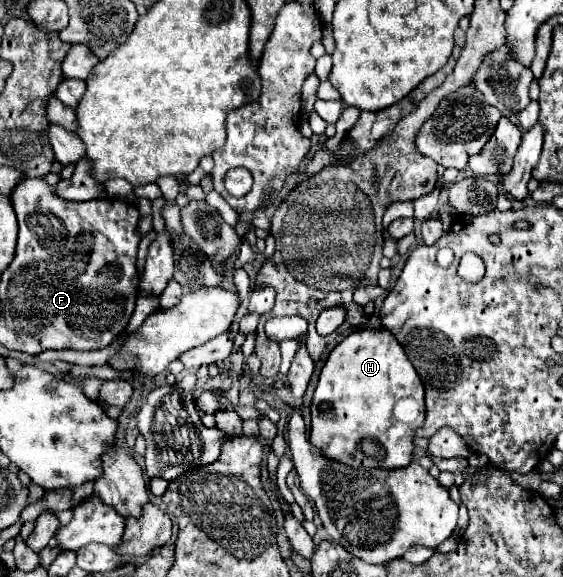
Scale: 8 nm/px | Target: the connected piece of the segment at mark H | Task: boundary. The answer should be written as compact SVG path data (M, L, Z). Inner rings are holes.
M358 329L350 333L342 343L338 343L332 353L328 355L318 387L314 391L312 399L312 425L310 425L310 441L316 447L322 447L324 455L330 459L336 459L340 463L352 465L352 467L380 467L380 469L396 469L406 467L412 461L412 449L414 449L414 431L424 421L424 385L414 369L414 365L408 361L402 345L396 341L396 337L386 329ZM412 397L422 407L420 415L414 423L400 423L394 419L394 405L398 399Z

